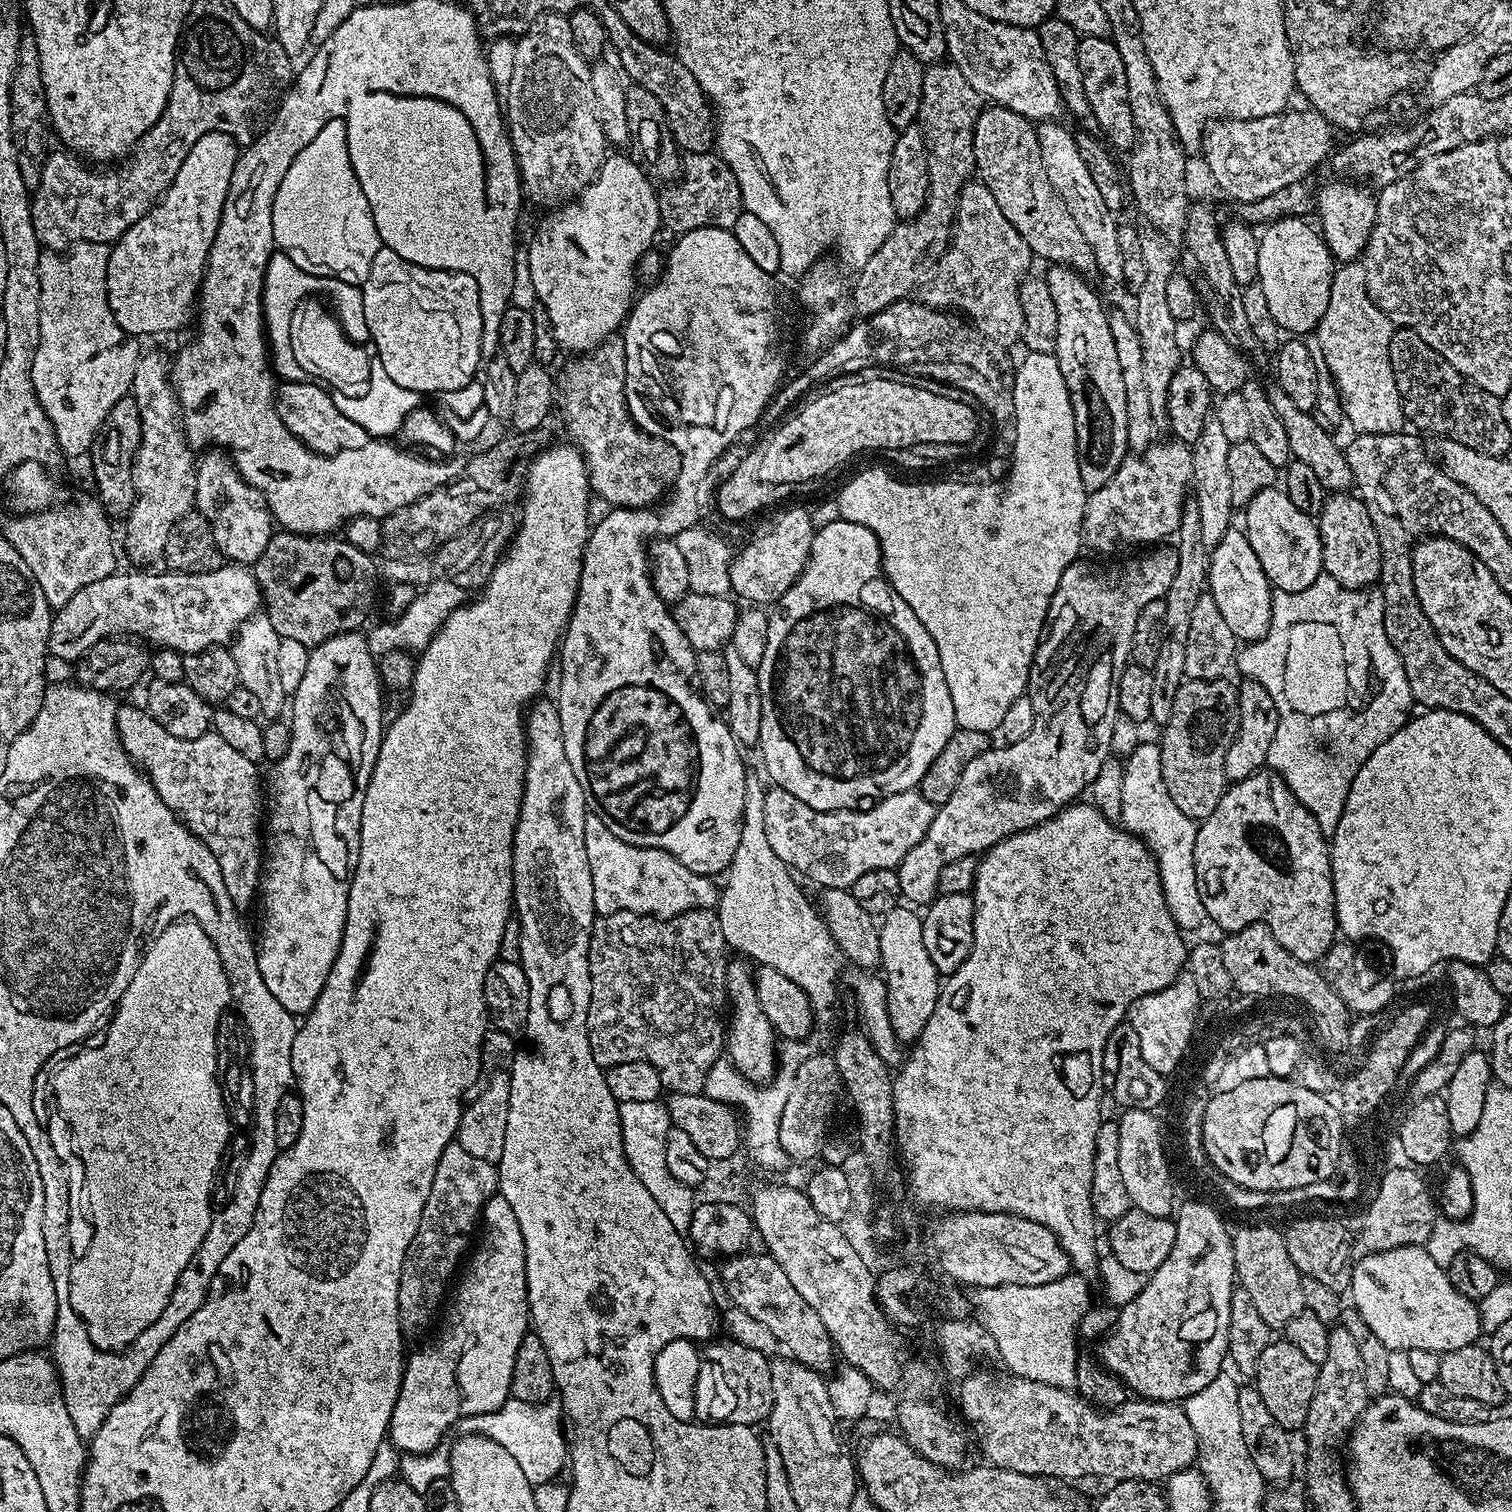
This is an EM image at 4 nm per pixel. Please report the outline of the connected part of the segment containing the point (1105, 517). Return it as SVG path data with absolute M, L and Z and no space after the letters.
M1169 441L1153 443L1141 454L1126 456L1105 486L1087 495L1081 515L1081 539L1087 549L1089 547L1102 554L1112 554L1128 546L1138 548L1156 544L1163 541L1160 539L1177 533L1181 511L1192 481L1193 458L1191 449L1185 443Z

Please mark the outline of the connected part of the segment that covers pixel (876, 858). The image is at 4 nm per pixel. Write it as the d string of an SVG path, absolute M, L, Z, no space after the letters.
M772 786L764 793L764 805L762 806L762 822L766 822L766 838L770 842L770 850L774 850L774 854L778 854L778 858L782 858L784 865L793 873L805 876L808 880L820 884L821 889L826 888L846 888L851 889L854 882L858 882L858 878L862 878L862 874L866 874L866 870L878 870L879 868L896 868L902 862L902 858L906 858L906 854L910 854L910 850L914 850L914 846L918 846L918 842L922 842L922 838L930 828L930 822L936 816L937 805L933 801L928 800L918 790L903 792L902 794L894 794L890 798L881 800L879 804L875 804L873 808L857 810L855 812L816 812L810 806L806 806L806 802L794 798L794 794L790 794L786 790Z

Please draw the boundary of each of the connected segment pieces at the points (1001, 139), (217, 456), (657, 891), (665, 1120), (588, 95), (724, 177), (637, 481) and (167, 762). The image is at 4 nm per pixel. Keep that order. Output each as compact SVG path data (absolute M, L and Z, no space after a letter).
M985 107L974 126L974 162L978 180L989 188L1007 221L1025 239L1033 257L1041 256L1049 260L1049 265L1067 266L1081 274L1097 271L1090 245L1046 178L1037 125L1033 121L1009 108Z
M208 450L203 455L196 465L195 511L210 522L210 530L214 530L214 540L218 542L225 561L252 566L262 556L274 533L272 512L266 498L240 477L227 452Z
M598 814L586 815L586 858L590 862L590 878L594 882L594 906L599 915L615 912L637 912L639 916L658 916L671 920L695 908L715 909L718 884L713 877L686 870L674 854L661 848L643 848L626 842L602 822Z
M655 1100L654 1102L622 1102L620 1106L620 1129L622 1130L622 1142L624 1153L630 1162L630 1170L646 1186L647 1192L658 1202L662 1214L670 1221L670 1226L680 1233L687 1233L690 1226L690 1218L696 1209L693 1189L687 1184L678 1182L670 1174L666 1167L666 1134L672 1126L672 1119L668 1113L667 1103Z
M559 12L537 16L515 43L514 74L506 91L506 132L512 141L514 163L520 168L520 183L527 199L529 196L534 203L545 204L545 209L552 210L569 203L584 189L606 159L606 141L594 114L591 67L575 49L568 16Z
M715 151L687 153L683 157L678 179L659 189L661 225L675 234L693 232L699 228L731 230L744 211L744 199L740 190L738 178L734 178L734 170L730 170L730 166L726 166L724 159Z
M585 352L569 360L572 361L565 366L564 373L558 376L558 404L564 407L564 424L572 435L571 443L584 458L591 491L600 492L608 506L646 508L655 505L671 489L679 474L680 456L673 444L641 432L628 415L624 397L624 356L592 356Z
M121 703L116 709L116 729L120 734L120 741L126 750L126 754L132 760L133 764L139 766L148 781L154 786L154 790L158 794L158 798L162 798L162 802L166 802L166 806L170 806L170 810L175 812L177 817L189 818L188 816L196 816L196 822L189 821L188 831L193 833L202 844L208 848L209 852L216 855L216 867L222 870L222 882L226 882L226 894L231 898L233 905L237 908L246 907L251 900L257 899L260 891L260 877L262 875L262 776L256 773L258 768L257 761L250 758L242 758L242 754L238 754L238 750L234 750L234 746L229 746L226 738L222 738L217 732L209 731L202 734L202 738L174 738L174 734L170 734L162 726L158 726L158 722L143 707L135 708L132 704Z

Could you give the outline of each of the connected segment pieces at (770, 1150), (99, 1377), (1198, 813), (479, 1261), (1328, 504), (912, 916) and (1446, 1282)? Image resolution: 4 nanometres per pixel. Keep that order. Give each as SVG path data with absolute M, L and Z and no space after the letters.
M721 1058L710 1070L710 1074L706 1074L706 1086L703 1095L714 1098L723 1104L730 1104L737 1109L742 1117L742 1144L752 1155L752 1160L760 1168L769 1168L772 1172L780 1172L787 1164L790 1164L790 1157L783 1148L780 1147L780 1123L782 1122L782 1110L786 1106L786 1098L788 1097L788 1088L772 1088L773 1086L757 1086L752 1081L746 1079L737 1068L732 1065L731 1060Z
M188 1264L186 1270L178 1278L170 1298L166 1302L166 1310L153 1324L142 1334L138 1334L136 1341L129 1348L123 1349L122 1354L104 1352L96 1348L94 1342L90 1342L88 1327L82 1322L82 1318L69 1304L56 1304L56 1329L52 1332L50 1341L50 1359L56 1366L56 1373L60 1375L62 1394L104 1394L104 1386L120 1386L120 1372L136 1372L142 1374L142 1368L150 1366L150 1358L162 1350L162 1342L170 1338L178 1330L178 1322L186 1322L194 1310L186 1312L186 1276L194 1270Z
M1185 679L1177 690L1170 718L1162 726L1164 733L1158 737L1162 782L1166 782L1170 798L1174 798L1174 806L1197 822L1214 814L1214 806L1218 806L1229 783L1224 773L1226 750L1240 728L1237 685L1229 680Z
M499 1194L484 1203L482 1232L484 1237L475 1245L470 1259L459 1273L456 1301L440 1328L440 1333L425 1348L407 1357L404 1377L400 1383L398 1402L394 1402L394 1414L388 1423L388 1436L401 1453L431 1453L444 1431L452 1423L472 1415L498 1411L510 1399L514 1354L524 1333L529 1331L528 1291L526 1290L526 1250L522 1242L522 1230L518 1230L518 1218L510 1210L510 1202Z
M1337 492L1325 499L1318 517L1322 542L1322 568L1344 588L1366 588L1375 585L1382 566L1381 533L1372 525L1368 507L1359 495Z
M898 906L882 917L878 927L880 968L884 987L888 989L890 1027L893 1037L908 1046L922 1034L926 1022L930 1022L930 1014L934 1014L934 1006L940 997L942 976L936 971L934 962L930 962L926 942L922 942L922 916L919 911Z
M1404 1245L1396 1249L1364 1254L1352 1266L1352 1283L1350 1285L1351 1307L1366 1318L1366 1326L1374 1330L1378 1342L1382 1342L1391 1351L1430 1350L1441 1354L1458 1350L1458 1346L1470 1346L1481 1338L1482 1321L1480 1309L1468 1300L1450 1282L1447 1271L1430 1258L1427 1247L1421 1245Z

